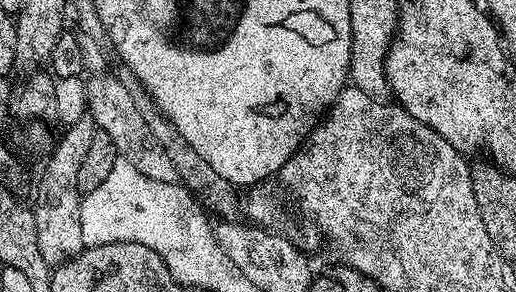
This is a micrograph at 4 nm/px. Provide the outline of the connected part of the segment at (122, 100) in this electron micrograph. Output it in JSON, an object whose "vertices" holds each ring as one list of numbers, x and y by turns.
{"vertices":[[110,73,97,74,88,80,90,81,86,85,85,107,87,114,95,121,97,130,109,134,117,154,130,161,130,165,133,165,138,173,143,173,154,181,175,182,177,176,170,157,154,137,149,122,143,120,142,111,138,109,126,85,122,85,120,79]]}

